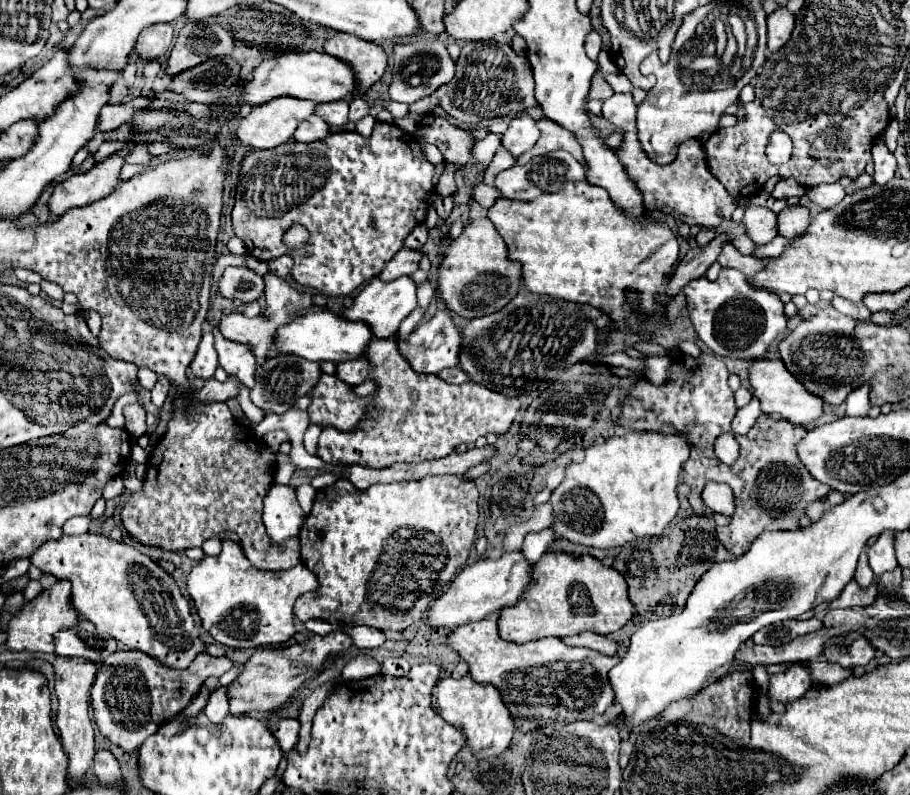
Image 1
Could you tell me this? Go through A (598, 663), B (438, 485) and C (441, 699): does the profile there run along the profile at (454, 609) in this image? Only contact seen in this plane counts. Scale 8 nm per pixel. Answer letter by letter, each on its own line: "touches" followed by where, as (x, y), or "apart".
A: touches (468, 623)
B: touches (436, 597)
C: apart

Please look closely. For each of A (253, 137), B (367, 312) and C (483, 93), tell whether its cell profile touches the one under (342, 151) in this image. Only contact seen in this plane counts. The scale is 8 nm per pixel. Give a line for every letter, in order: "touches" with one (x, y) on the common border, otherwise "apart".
A: touches (271, 148)
B: touches (368, 281)
C: touches (402, 129)

